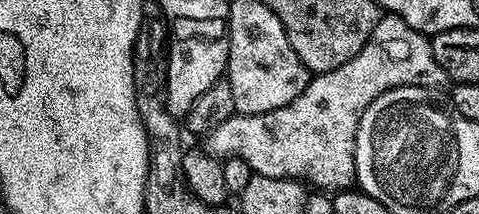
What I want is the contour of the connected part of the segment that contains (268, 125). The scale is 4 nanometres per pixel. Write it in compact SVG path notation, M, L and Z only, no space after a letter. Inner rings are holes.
M380 16L377 27L373 27L373 35L349 59L349 63L341 63L333 71L314 74L308 80L305 91L293 99L285 107L277 107L277 111L269 111L261 115L234 115L221 123L205 137L210 156L216 159L228 159L236 157L249 163L252 174L260 173L266 177L293 177L296 179L311 179L310 184L323 191L343 191L348 188L347 184L355 181L357 168L357 127L361 123L361 115L373 103L373 99L383 97L388 91L403 91L408 87L419 89L438 90L439 85L446 86L449 78L447 72L433 59L431 42L424 34L419 33L409 23L405 23L397 16Z

